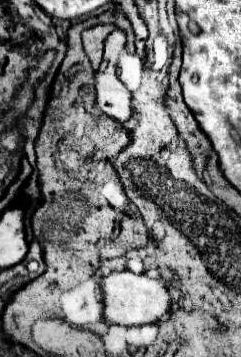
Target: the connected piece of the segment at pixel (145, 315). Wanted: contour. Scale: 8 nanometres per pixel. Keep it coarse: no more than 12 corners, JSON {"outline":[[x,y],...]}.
{"outline":[[112,272],[102,278],[112,324],[158,322],[172,306],[164,280]]}

